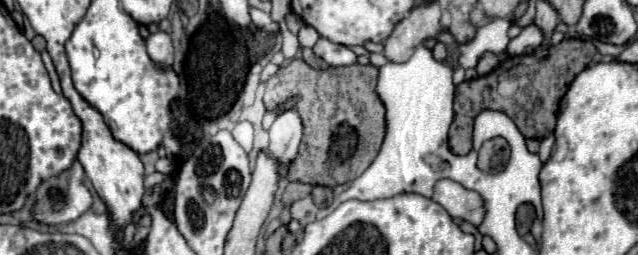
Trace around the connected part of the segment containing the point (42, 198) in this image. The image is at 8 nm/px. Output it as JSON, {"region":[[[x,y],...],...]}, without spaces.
{"region":[[[75,162],[57,178],[45,180],[35,192],[33,216],[41,224],[59,226],[77,220],[91,208],[91,192],[83,186],[83,166]]]}

